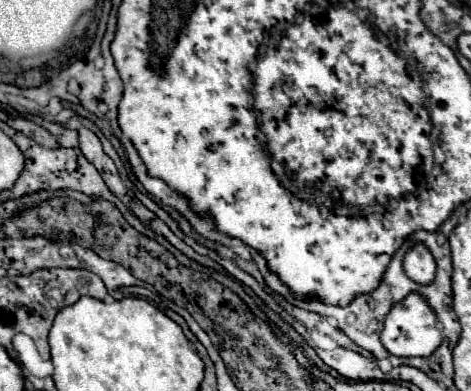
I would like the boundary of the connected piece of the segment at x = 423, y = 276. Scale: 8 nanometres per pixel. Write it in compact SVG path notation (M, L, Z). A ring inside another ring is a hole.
M415 243L403 261L405 273L415 281L415 283L431 283L435 277L435 259L431 257L431 251L423 243Z

